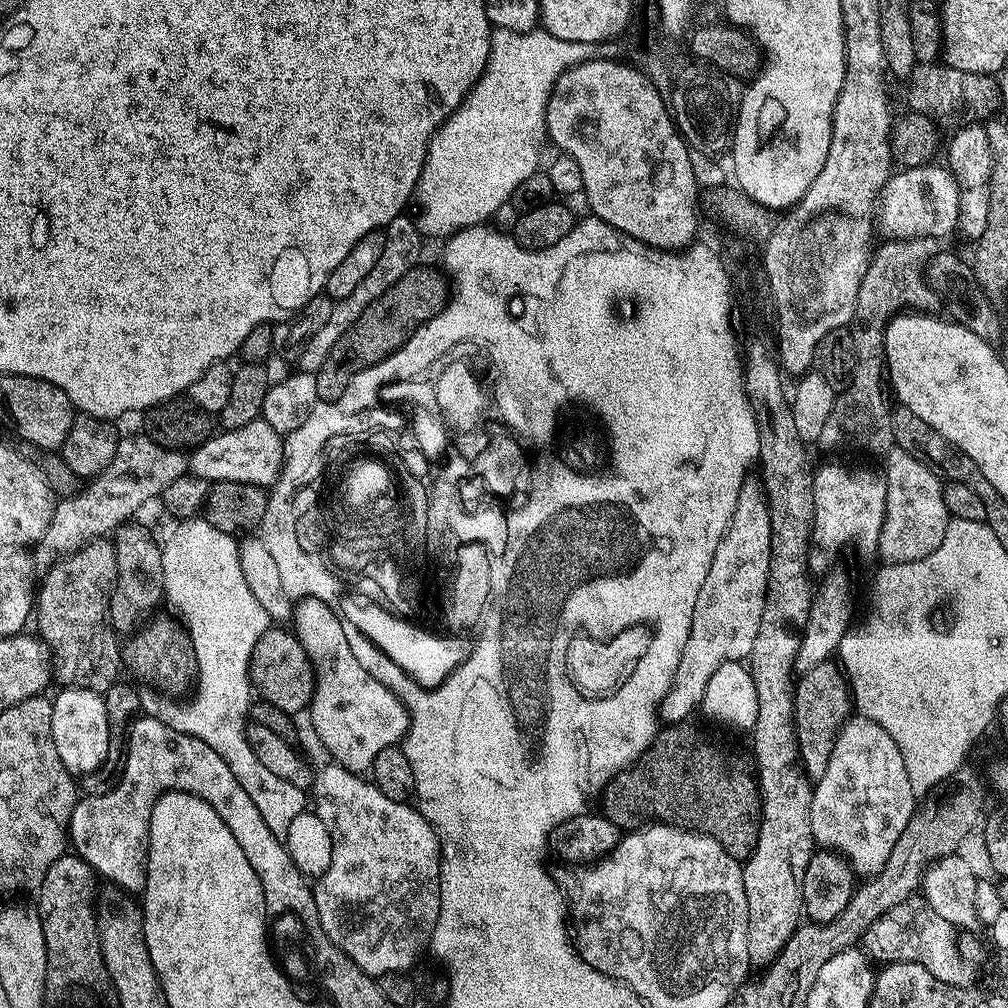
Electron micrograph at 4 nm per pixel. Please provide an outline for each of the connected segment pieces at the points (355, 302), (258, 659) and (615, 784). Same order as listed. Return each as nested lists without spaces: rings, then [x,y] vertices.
[[[405,214],[394,218],[394,222],[390,222],[388,227],[383,229],[383,234],[386,238],[386,250],[382,254],[382,258],[378,258],[378,266],[374,266],[374,270],[370,270],[370,274],[366,274],[364,281],[355,288],[354,294],[350,294],[350,298],[342,298],[333,303],[330,322],[326,322],[326,326],[322,326],[322,330],[318,330],[318,334],[314,334],[314,338],[310,338],[310,342],[302,350],[298,361],[299,371],[313,374],[317,372],[322,366],[322,362],[326,362],[330,350],[334,350],[338,338],[342,338],[342,334],[346,334],[350,330],[350,326],[354,326],[354,322],[358,322],[358,318],[362,318],[362,310],[366,310],[366,306],[370,306],[370,302],[382,298],[382,294],[386,294],[386,290],[390,290],[390,286],[394,286],[394,282],[398,282],[398,278],[402,278],[411,268],[417,267],[421,263],[420,243],[422,243],[422,237],[420,229],[416,227],[415,219],[411,215]]]
[[[280,626],[269,627],[254,646],[249,676],[255,691],[263,700],[278,706],[284,713],[294,716],[311,705],[316,691],[316,674],[312,660],[295,633],[284,631]]]
[[[692,722],[664,726],[656,733],[655,740],[629,768],[623,768],[609,780],[602,790],[604,808],[602,815],[621,830],[636,830],[641,827],[640,816],[649,816],[652,822],[671,824],[689,832],[714,838],[735,860],[745,861],[752,855],[760,833],[760,790],[753,769],[736,752],[715,744]]]

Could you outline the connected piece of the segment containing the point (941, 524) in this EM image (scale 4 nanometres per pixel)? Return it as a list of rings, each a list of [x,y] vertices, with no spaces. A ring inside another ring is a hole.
[[[893,446],[888,452],[886,463],[888,493],[878,556],[881,556],[881,561],[890,564],[926,558],[926,554],[934,554],[934,550],[942,546],[942,538],[946,538],[946,526],[950,517],[944,501],[944,484],[940,477],[926,470],[922,462],[914,462],[914,458],[910,458],[910,454],[906,454],[906,450],[901,448]]]

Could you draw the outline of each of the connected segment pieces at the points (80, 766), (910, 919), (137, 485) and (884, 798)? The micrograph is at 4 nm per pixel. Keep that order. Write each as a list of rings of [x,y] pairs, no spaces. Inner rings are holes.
[[[71,686],[61,687],[61,692],[52,700],[52,717],[50,726],[54,730],[54,746],[58,746],[58,758],[62,758],[62,766],[71,772],[73,777],[79,778],[87,772],[98,770],[106,758],[106,750],[110,746],[110,726],[106,722],[106,702],[101,693],[85,688]]]
[[[917,894],[906,898],[906,902],[898,902],[866,930],[862,941],[863,951],[867,952],[873,961],[881,965],[910,962],[930,970],[938,982],[946,982],[950,986],[969,987],[973,983],[973,965],[962,962],[956,946],[957,929],[952,927],[923,895]]]
[[[147,434],[120,436],[114,450],[114,458],[106,470],[91,477],[74,496],[65,496],[52,509],[52,521],[46,534],[38,542],[46,555],[76,552],[84,544],[115,533],[143,504],[163,497],[166,486],[189,471],[188,456],[183,451],[163,448],[155,444]],[[112,532],[112,533],[108,533]],[[55,552],[60,552],[56,553]]]
[[[859,714],[845,720],[836,734],[830,762],[826,762],[826,774],[815,781],[812,790],[810,830],[813,841],[821,849],[835,850],[847,856],[857,877],[871,878],[882,870],[882,866],[886,866],[886,858],[890,858],[898,838],[902,838],[902,830],[906,830],[917,812],[918,797],[914,790],[910,790],[910,774],[906,774],[906,762],[894,738],[890,738],[878,722]]]

